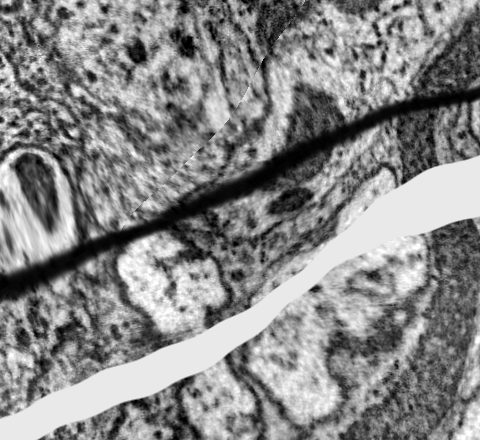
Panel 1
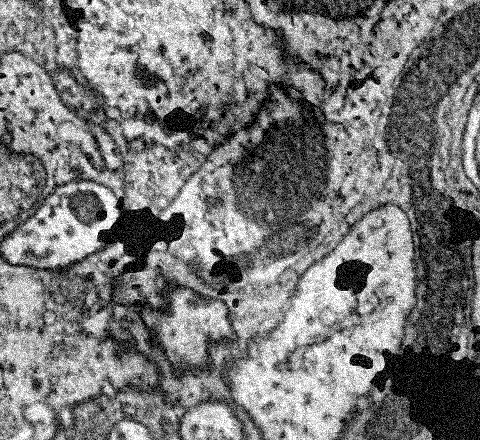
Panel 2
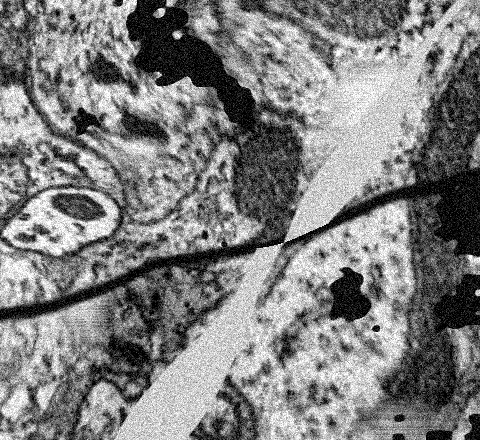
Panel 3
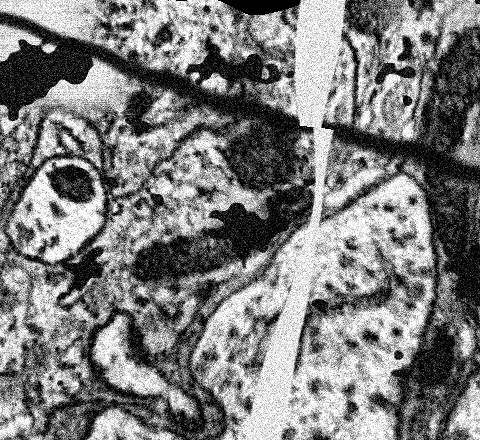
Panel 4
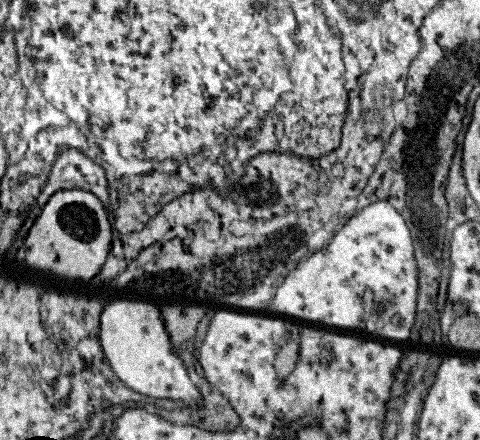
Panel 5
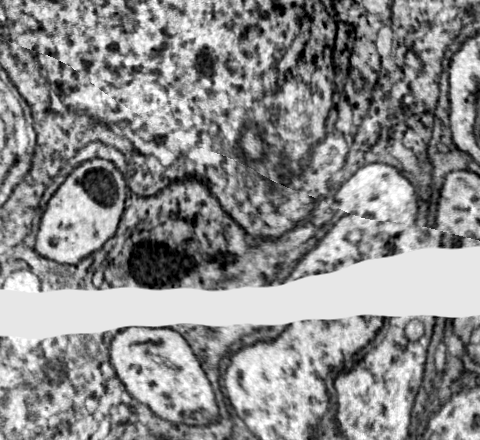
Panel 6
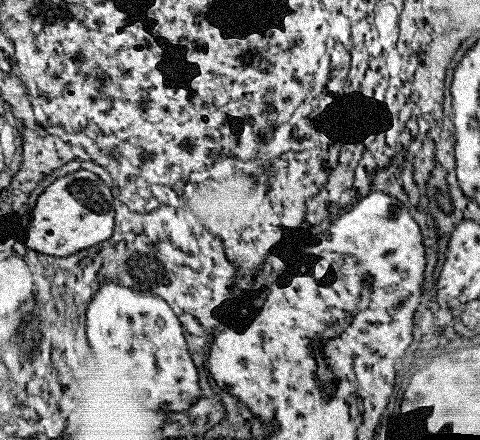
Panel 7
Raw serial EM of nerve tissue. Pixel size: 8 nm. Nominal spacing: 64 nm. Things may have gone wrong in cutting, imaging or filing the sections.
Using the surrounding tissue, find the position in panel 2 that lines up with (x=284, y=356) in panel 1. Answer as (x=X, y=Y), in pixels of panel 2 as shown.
(x=283, y=381)

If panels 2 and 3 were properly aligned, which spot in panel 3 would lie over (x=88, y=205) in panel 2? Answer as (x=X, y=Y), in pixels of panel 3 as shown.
(x=76, y=205)

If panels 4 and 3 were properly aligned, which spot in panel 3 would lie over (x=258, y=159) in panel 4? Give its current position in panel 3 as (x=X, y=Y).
(x=261, y=184)

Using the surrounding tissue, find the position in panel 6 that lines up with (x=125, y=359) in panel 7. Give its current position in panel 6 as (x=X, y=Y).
(x=145, y=374)

